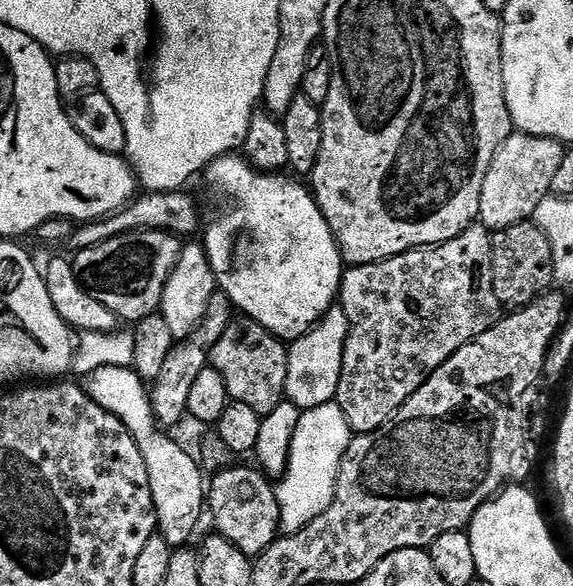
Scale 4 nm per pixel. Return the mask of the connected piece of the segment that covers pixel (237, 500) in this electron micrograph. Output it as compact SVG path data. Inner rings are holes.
M235 464L229 470L221 470L213 475L208 482L208 514L214 517L213 529L222 537L228 539L240 552L244 552L251 560L263 554L272 543L280 537L280 512L278 511L278 496L271 479L267 478L261 470Z

